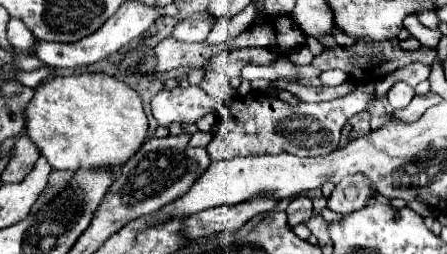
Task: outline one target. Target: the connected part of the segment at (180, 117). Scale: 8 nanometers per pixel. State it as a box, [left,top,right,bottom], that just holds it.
[151,85,211,127]

